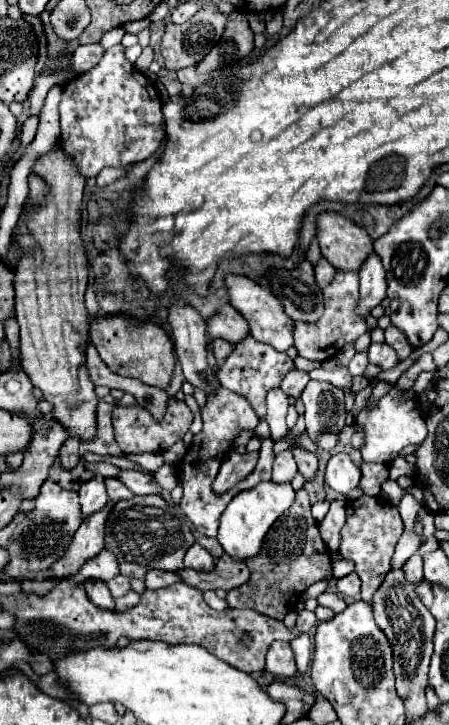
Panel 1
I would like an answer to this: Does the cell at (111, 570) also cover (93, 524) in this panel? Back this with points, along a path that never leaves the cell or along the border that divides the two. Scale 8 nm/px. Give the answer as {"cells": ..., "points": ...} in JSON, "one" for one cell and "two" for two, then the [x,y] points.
{"cells":"two","points":[[63,579],[68,575],[77,573],[79,568],[88,559],[95,557],[105,548]]}

